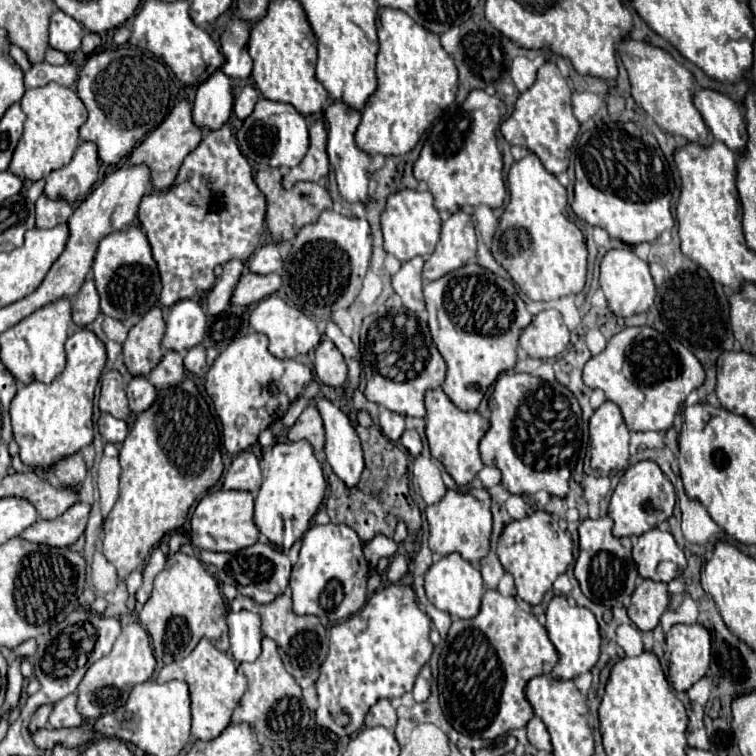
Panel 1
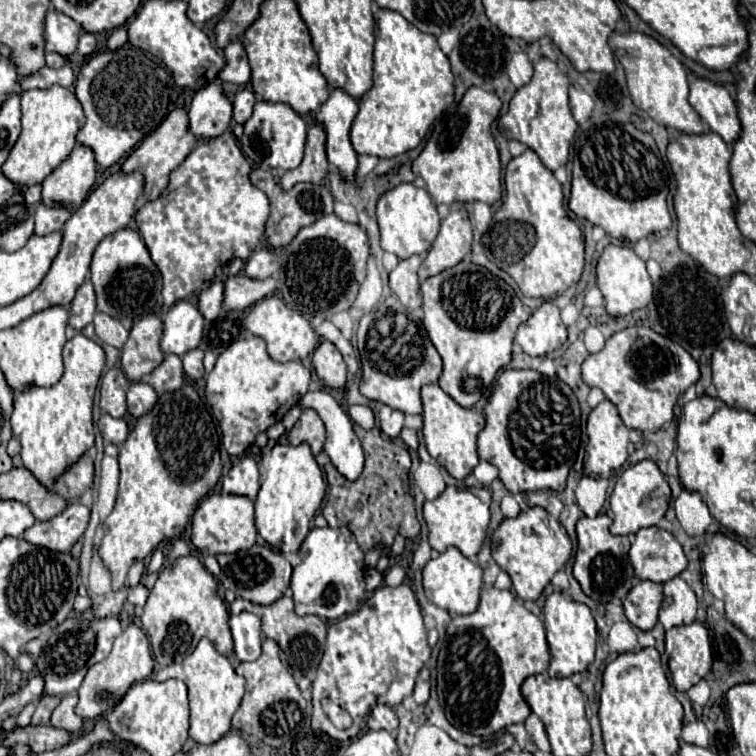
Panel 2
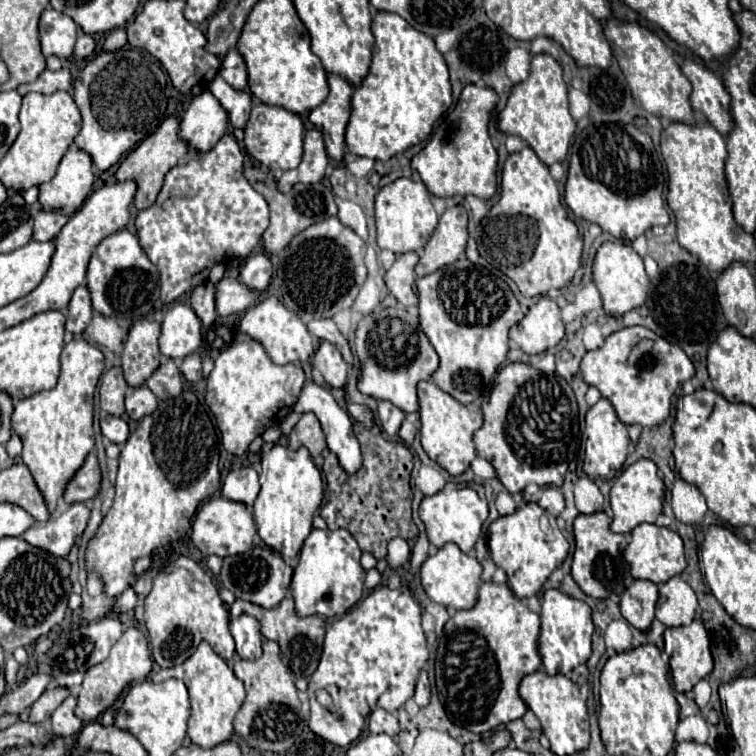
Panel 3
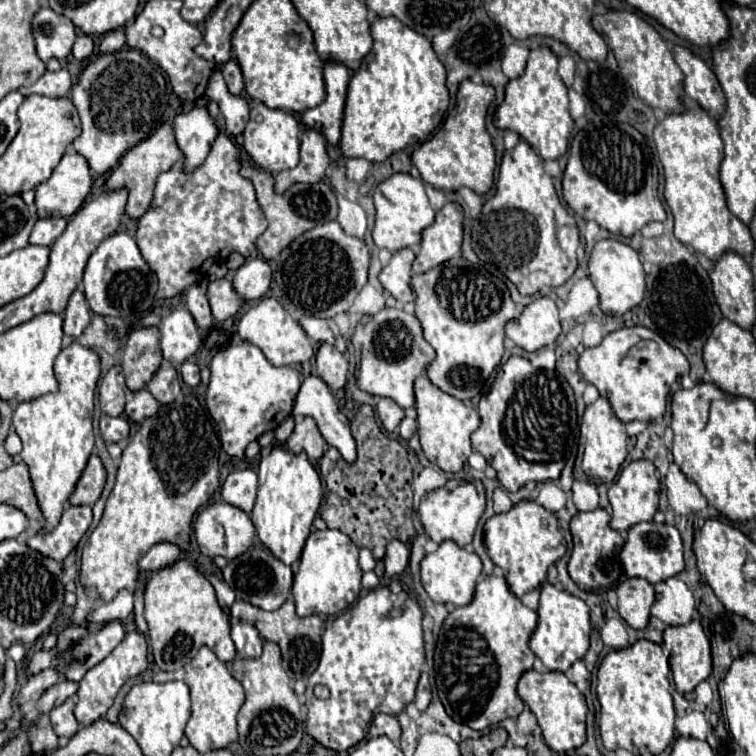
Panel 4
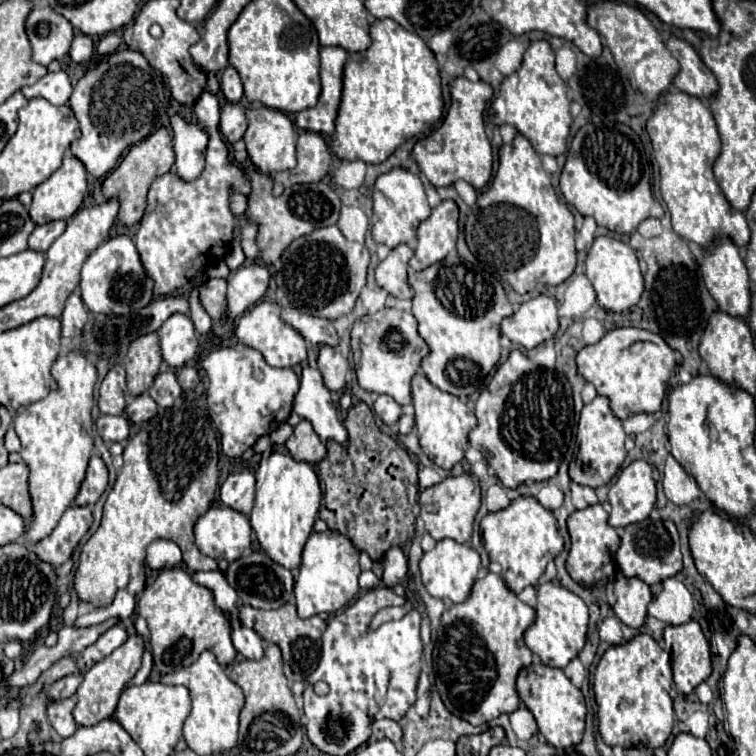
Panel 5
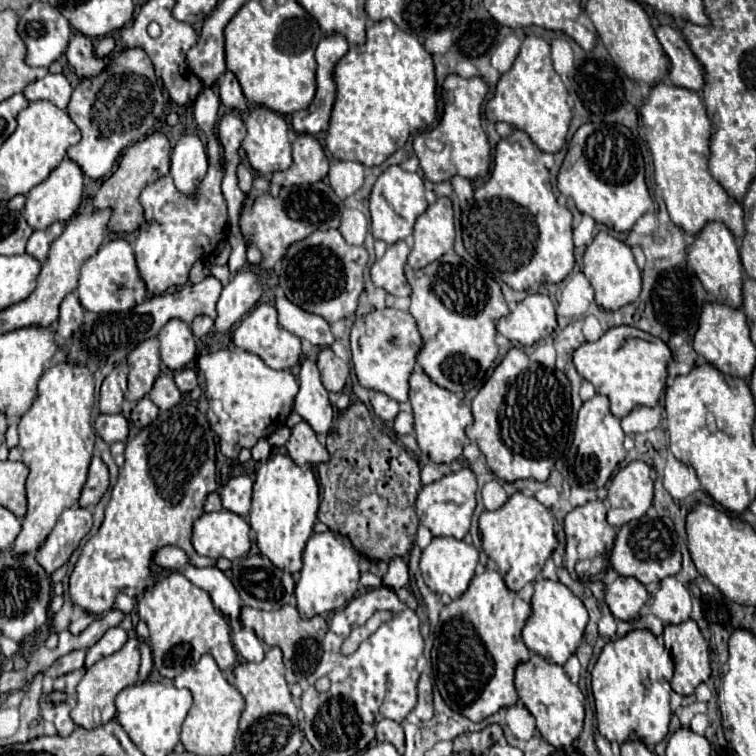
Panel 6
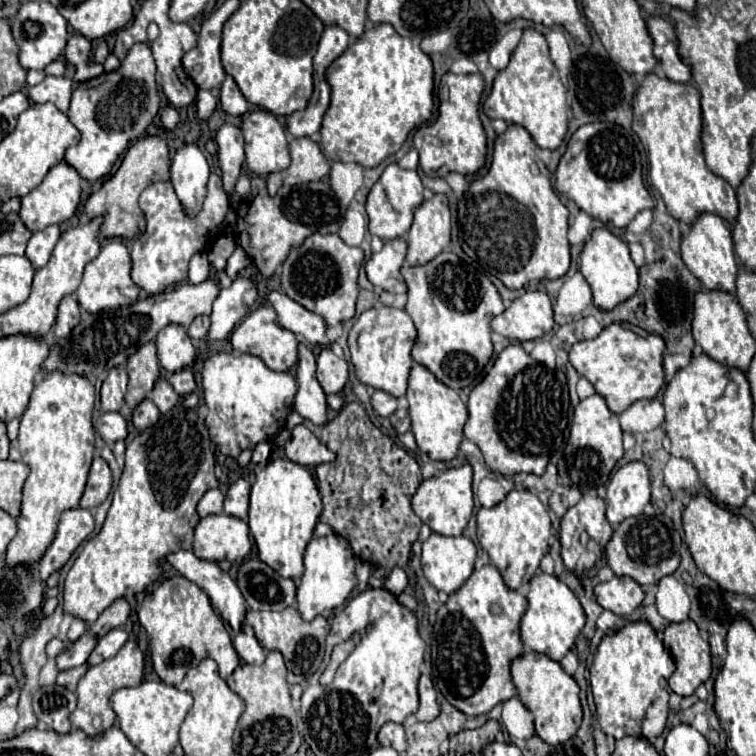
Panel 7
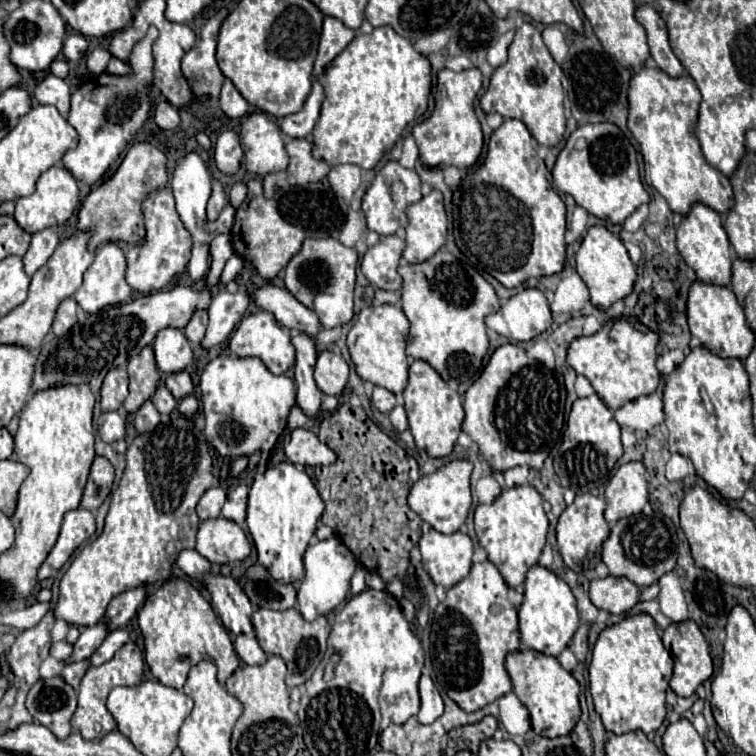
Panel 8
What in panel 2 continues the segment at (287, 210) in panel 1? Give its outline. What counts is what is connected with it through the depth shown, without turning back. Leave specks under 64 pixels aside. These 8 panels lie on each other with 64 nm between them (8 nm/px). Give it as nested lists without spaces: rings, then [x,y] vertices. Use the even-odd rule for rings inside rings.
[[[260,168],[250,172],[250,182],[256,188],[260,188],[270,200],[270,218],[268,218],[270,224],[266,226],[266,238],[272,248],[290,244],[300,228],[314,224],[316,220],[320,220],[320,216],[328,216],[334,212],[334,198],[330,194],[330,188],[322,184],[296,184],[292,190],[284,192],[280,188],[278,174],[274,170],[260,170]]]

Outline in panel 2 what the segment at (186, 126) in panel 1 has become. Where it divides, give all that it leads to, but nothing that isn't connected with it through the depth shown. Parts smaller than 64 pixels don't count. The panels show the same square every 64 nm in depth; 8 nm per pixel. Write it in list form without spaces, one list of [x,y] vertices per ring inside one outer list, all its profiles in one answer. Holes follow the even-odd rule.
[[[172,110],[170,116],[138,146],[132,150],[132,154],[122,164],[122,174],[142,172],[144,176],[144,202],[156,200],[162,190],[168,186],[170,172],[188,156],[188,152],[194,148],[196,138],[188,132],[188,116],[186,110]]]

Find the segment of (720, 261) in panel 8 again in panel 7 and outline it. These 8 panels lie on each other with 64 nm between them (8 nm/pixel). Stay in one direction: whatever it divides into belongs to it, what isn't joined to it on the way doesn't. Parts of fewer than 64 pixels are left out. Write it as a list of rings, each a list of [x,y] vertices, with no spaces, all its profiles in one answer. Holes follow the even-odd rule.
[[[700,214],[688,228],[688,234],[682,236],[680,242],[682,248],[682,260],[684,264],[696,274],[696,278],[702,282],[706,290],[724,290],[734,294],[736,290],[736,258],[734,258],[734,248],[732,248],[732,234],[726,222],[716,216],[716,214]]]

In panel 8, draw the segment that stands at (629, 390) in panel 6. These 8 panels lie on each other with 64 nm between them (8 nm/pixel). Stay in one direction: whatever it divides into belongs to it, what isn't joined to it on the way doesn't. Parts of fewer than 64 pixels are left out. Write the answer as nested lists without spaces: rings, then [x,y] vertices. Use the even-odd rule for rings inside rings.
[[[618,318],[608,320],[600,332],[592,336],[578,336],[568,346],[568,364],[590,380],[596,394],[612,410],[620,408],[642,394],[652,394],[660,382],[660,372],[656,370],[656,342],[658,334],[650,328],[646,332],[638,330],[634,322]]]

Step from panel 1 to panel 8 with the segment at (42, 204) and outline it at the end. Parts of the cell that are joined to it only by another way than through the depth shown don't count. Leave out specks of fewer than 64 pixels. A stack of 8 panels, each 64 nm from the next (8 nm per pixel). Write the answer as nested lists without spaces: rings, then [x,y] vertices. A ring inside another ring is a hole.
[[[46,228],[46,230],[36,232],[32,236],[32,242],[30,242],[28,252],[22,258],[24,272],[28,276],[32,276],[40,266],[44,266],[48,262],[48,258],[56,250],[56,246],[58,246],[58,236],[56,236],[56,232],[52,228]]]

